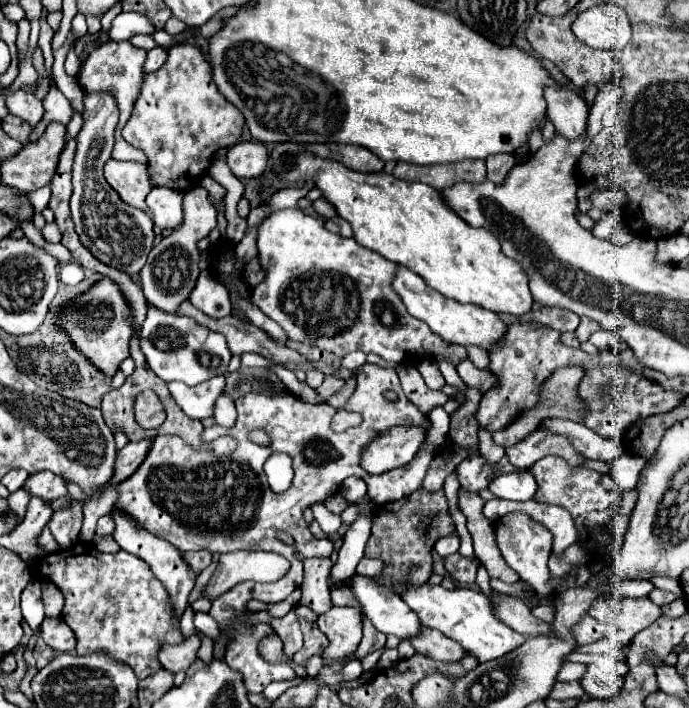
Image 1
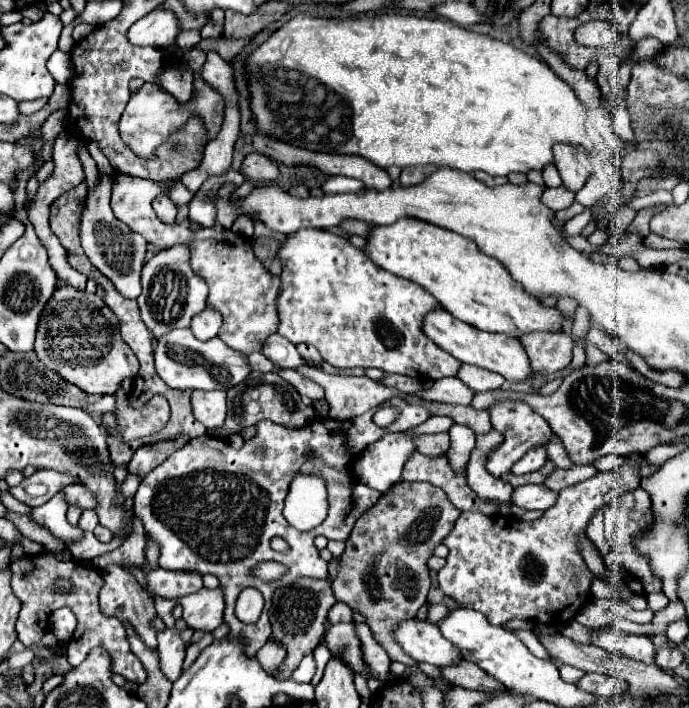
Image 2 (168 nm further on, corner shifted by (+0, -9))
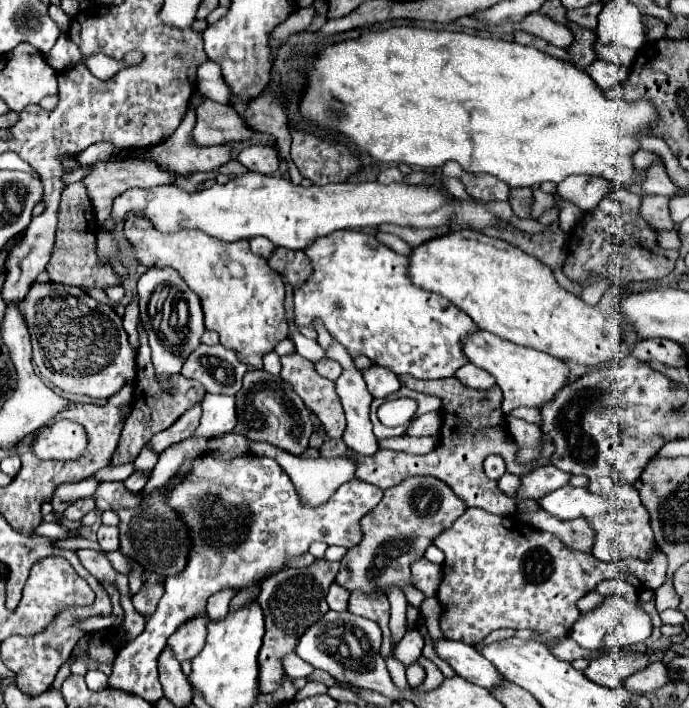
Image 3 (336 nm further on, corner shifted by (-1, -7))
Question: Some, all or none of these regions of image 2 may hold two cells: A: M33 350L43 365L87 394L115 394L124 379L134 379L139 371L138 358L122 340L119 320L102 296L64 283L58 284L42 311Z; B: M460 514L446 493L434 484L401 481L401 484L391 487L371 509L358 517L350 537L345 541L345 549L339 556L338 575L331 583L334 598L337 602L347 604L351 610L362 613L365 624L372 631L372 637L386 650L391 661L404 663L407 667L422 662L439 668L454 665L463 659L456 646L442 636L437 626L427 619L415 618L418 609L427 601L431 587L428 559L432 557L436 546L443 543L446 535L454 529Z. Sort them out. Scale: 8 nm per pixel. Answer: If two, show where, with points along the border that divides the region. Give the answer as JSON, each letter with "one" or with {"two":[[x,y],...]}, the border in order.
{"A":"one","B":{"two":[[414,617],[399,621],[392,628],[391,634],[393,639],[417,662]]}}

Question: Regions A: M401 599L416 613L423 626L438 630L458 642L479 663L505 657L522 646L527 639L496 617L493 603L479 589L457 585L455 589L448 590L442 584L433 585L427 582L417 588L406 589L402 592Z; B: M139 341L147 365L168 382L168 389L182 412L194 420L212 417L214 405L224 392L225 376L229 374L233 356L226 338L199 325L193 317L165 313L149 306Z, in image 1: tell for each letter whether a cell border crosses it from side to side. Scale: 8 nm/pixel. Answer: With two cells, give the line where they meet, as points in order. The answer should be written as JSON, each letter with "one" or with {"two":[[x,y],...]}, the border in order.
{"A":"one","B":{"two":[[224,376],[212,376],[194,385],[181,381],[168,382]]}}

